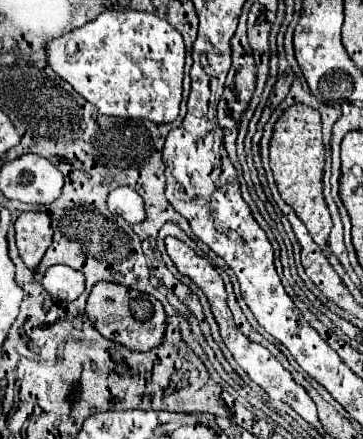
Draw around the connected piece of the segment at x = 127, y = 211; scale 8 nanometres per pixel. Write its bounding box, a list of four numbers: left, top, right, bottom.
[107,186,145,224]

